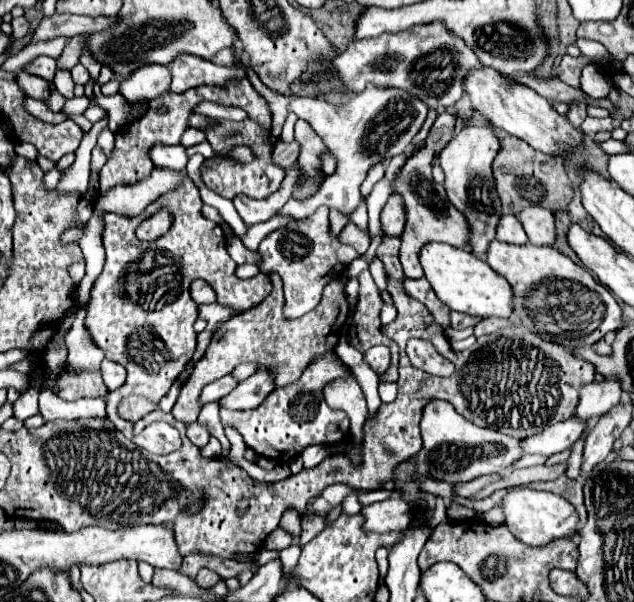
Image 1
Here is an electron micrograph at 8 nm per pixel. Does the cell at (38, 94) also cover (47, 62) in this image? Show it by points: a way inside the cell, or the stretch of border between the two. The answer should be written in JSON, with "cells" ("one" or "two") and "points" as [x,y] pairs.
{"cells":"two","points":[[22,71],[27,71],[32,75],[44,78],[45,80],[47,80],[47,82],[50,82],[52,84]]}

